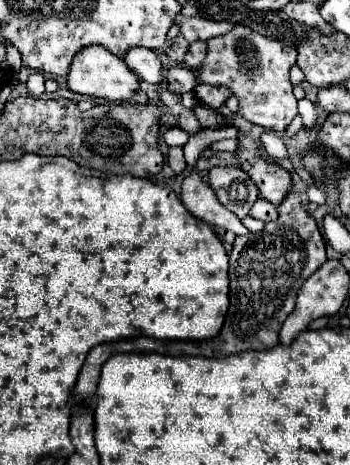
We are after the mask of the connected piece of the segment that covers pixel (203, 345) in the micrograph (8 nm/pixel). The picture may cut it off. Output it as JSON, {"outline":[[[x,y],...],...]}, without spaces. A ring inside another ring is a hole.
{"outline":[[[294,191],[280,203],[278,221],[266,223],[262,235],[236,237],[230,253],[230,305],[232,305],[232,323],[226,321],[220,335],[208,341],[156,341],[150,337],[136,337],[124,341],[112,341],[94,347],[84,367],[78,375],[74,393],[76,403],[82,407],[92,407],[96,395],[96,383],[100,377],[100,367],[114,353],[162,353],[170,357],[180,355],[200,355],[200,357],[228,357],[244,351],[266,351],[278,345],[278,333],[286,319],[286,299],[288,315],[294,309],[296,293],[304,281],[326,261],[326,245],[316,227],[314,217],[300,205],[300,199]]]}

